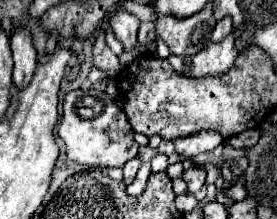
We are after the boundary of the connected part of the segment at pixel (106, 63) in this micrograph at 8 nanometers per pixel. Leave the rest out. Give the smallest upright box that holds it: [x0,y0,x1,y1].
[93,28,121,78]

